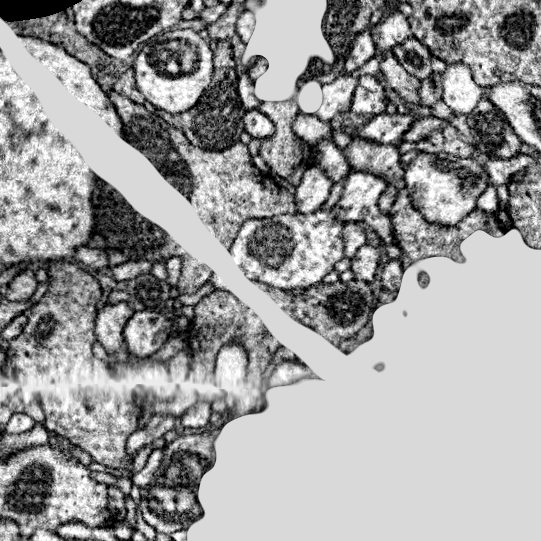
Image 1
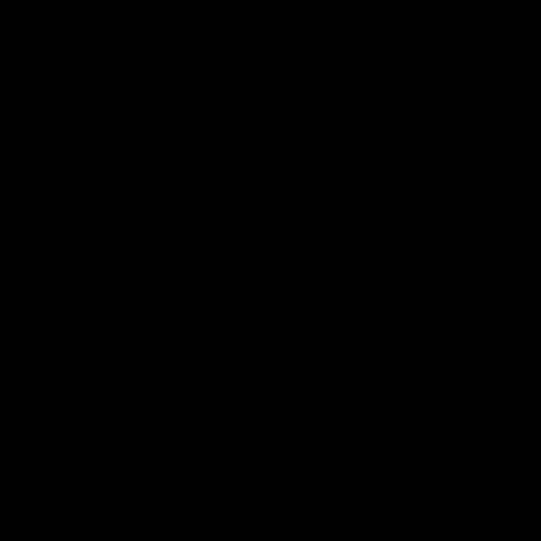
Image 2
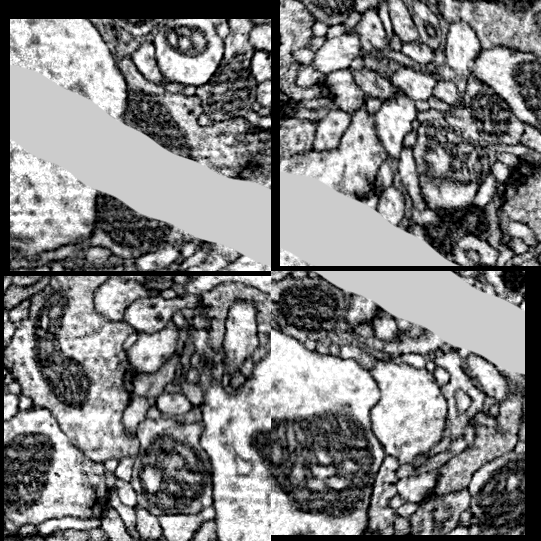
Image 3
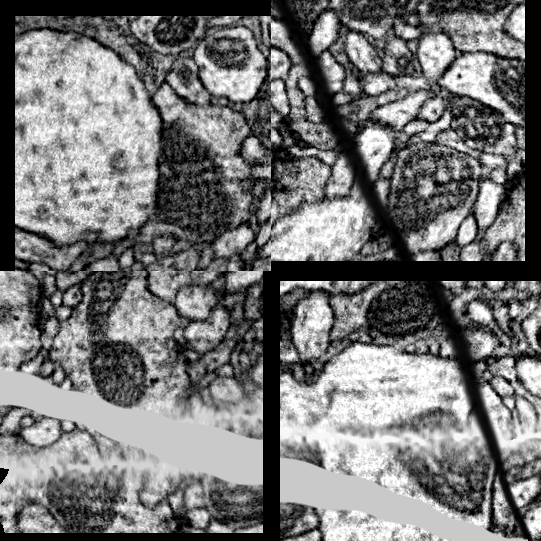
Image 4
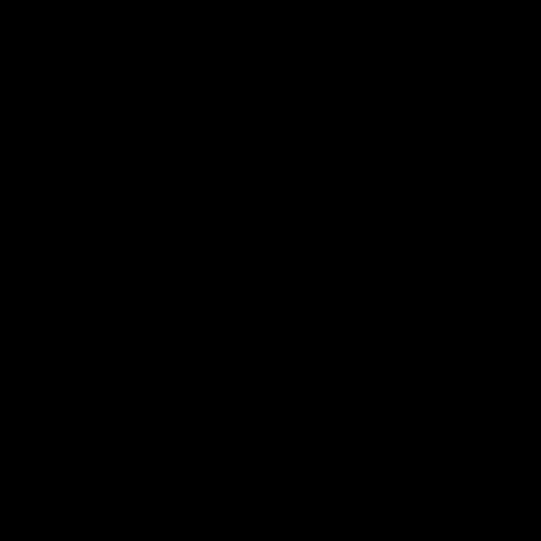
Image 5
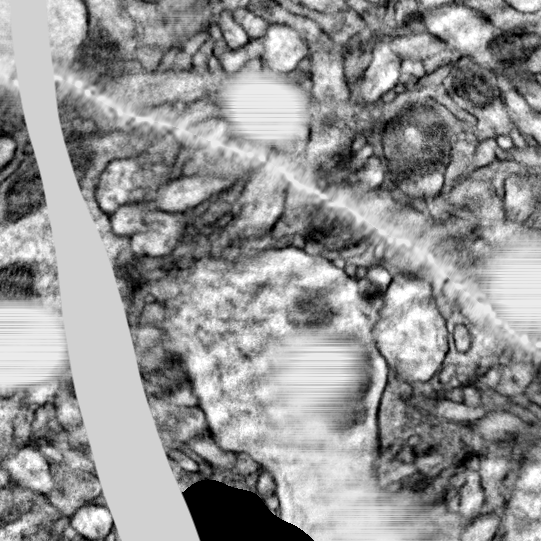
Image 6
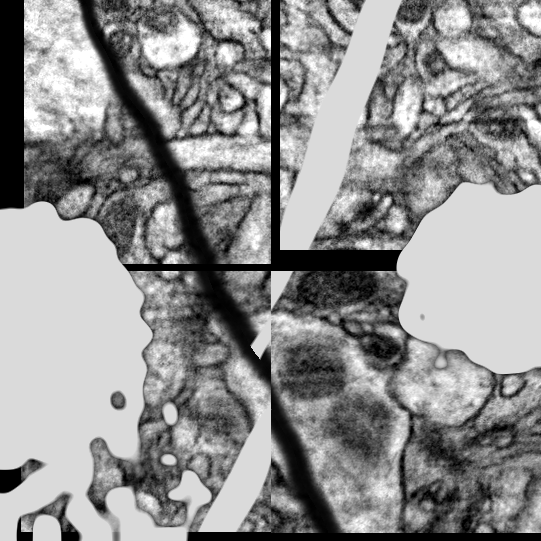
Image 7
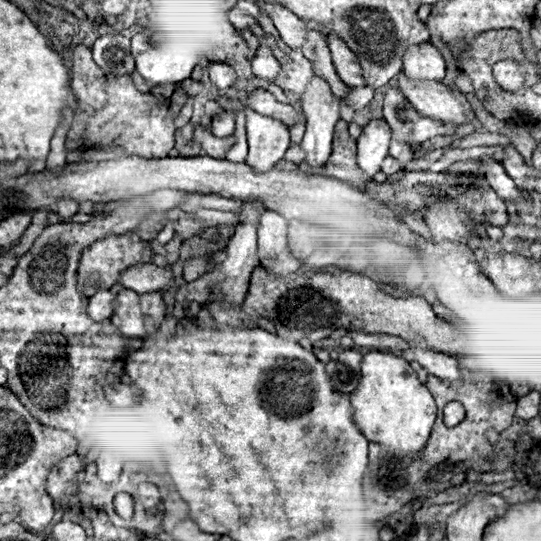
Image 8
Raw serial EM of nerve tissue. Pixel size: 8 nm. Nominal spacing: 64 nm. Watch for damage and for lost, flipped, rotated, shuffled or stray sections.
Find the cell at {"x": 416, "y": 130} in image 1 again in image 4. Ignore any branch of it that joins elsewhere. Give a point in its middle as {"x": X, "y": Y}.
{"x": 431, "y": 112}

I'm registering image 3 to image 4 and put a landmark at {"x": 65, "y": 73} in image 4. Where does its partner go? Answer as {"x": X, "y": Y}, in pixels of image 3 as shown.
{"x": 37, "y": 28}

